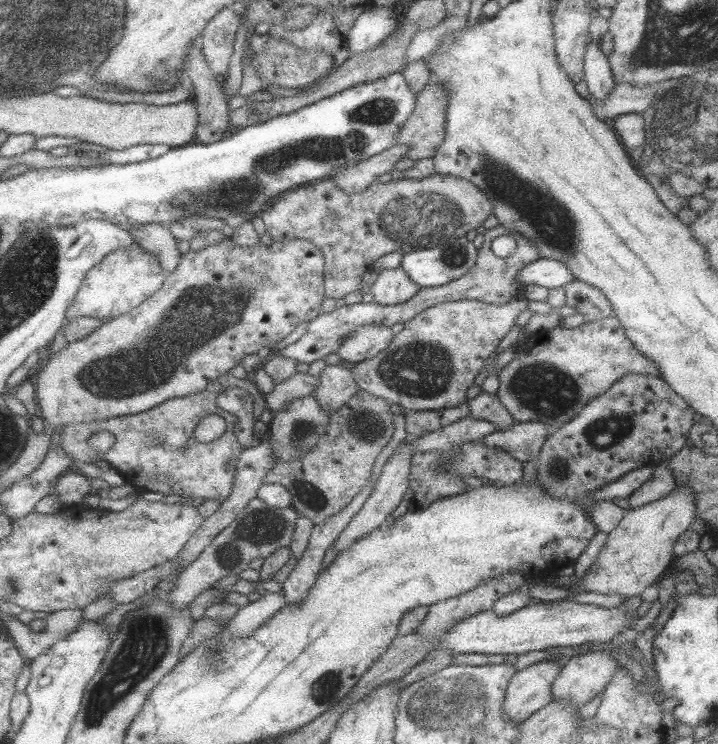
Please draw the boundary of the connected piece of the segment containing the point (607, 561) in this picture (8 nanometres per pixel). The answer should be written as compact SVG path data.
M682 484L661 500L626 510L620 524L608 533L606 543L586 575L569 587L578 588L580 593L620 594L628 599L630 596L640 596L648 586L658 583L676 558L676 540L690 529L690 524L697 518L692 495L692 488Z

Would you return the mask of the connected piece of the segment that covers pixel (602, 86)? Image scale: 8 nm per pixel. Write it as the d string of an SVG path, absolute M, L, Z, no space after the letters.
M597 38L588 43L584 55L584 70L584 80L587 82L589 94L594 95L596 101L604 101L617 83L614 80L609 58L600 49Z

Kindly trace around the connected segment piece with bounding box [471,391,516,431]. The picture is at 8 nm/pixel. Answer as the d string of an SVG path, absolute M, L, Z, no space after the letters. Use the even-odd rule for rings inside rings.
M481 392L477 397L471 400L472 414L478 420L488 420L492 422L499 430L510 428L516 420L510 414L510 411L502 405L497 394Z

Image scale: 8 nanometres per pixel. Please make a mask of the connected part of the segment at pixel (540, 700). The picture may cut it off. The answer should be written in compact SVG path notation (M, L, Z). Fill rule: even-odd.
M539 661L514 672L507 686L503 716L512 723L523 723L552 702L552 685L562 666L558 662Z

